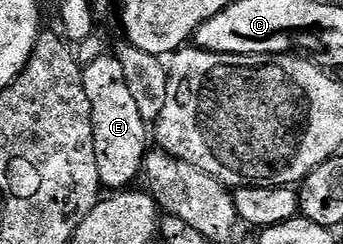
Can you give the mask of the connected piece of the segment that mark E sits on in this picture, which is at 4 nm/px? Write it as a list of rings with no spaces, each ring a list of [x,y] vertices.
[[[112,54],[98,56],[90,64],[83,67],[82,79],[84,80],[85,92],[88,95],[89,104],[92,105],[92,118],[94,130],[94,143],[96,144],[97,171],[105,189],[117,192],[129,187],[134,177],[139,177],[145,165],[145,159],[150,144],[148,144],[148,122],[142,118],[142,114],[131,95],[125,80],[123,64]]]

